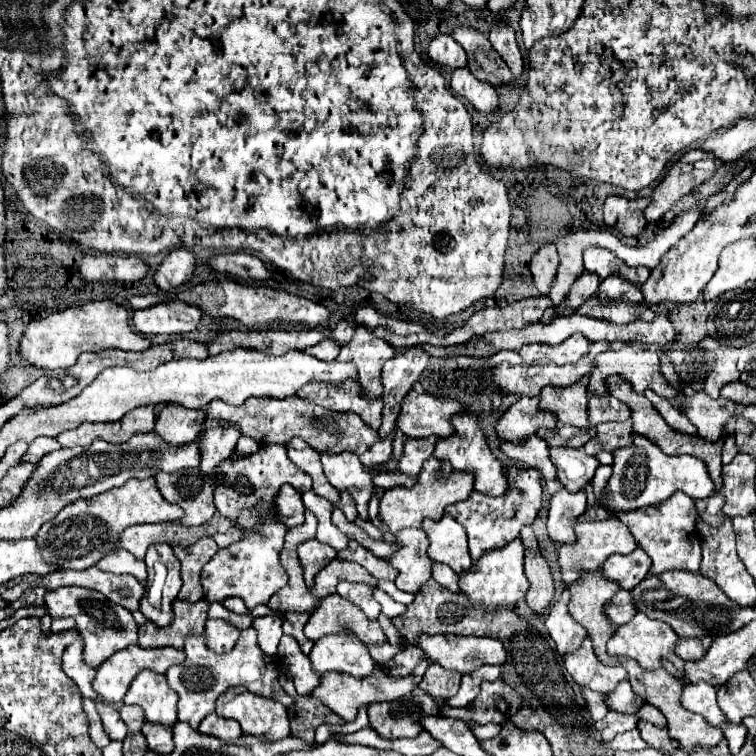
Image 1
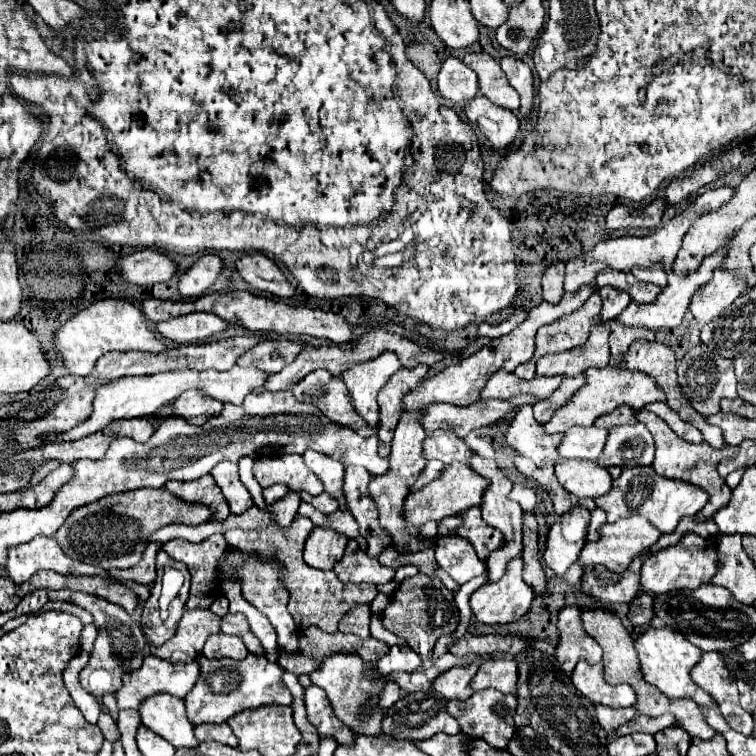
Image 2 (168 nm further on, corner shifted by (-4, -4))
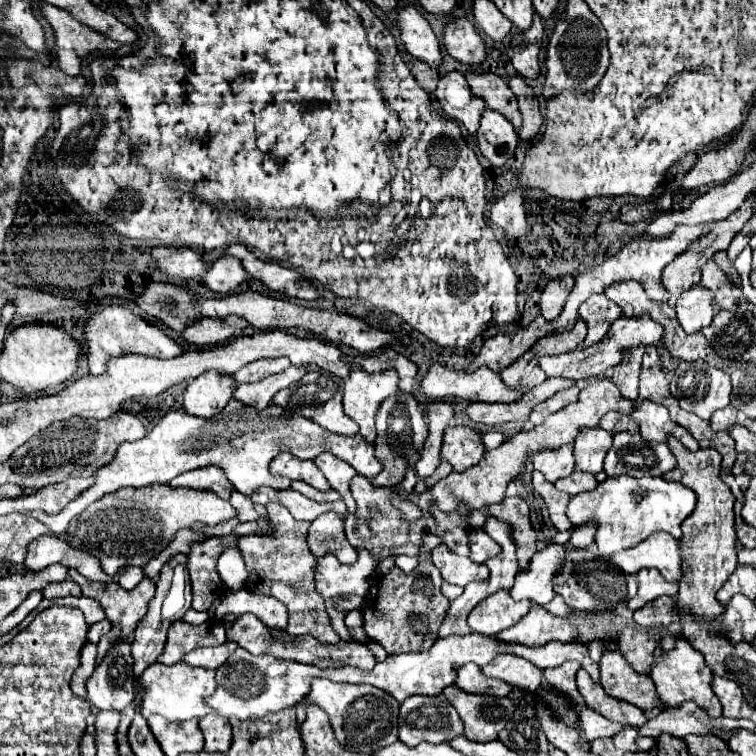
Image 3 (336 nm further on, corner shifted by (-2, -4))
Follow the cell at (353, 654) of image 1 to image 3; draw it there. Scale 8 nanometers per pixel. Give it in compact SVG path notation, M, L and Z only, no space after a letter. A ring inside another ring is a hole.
M314 679L312 691L306 701L318 705L330 715L336 739L346 749L358 753L374 753L376 749L386 747L398 739L396 727L398 727L400 703L394 701L394 697L390 697L382 689L376 689L372 685L350 685L350 683L332 683L328 679Z

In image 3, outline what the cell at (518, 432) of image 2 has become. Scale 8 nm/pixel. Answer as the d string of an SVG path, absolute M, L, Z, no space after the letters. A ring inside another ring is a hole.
M562 445L562 449L538 449L538 453L532 453L532 465L554 483L574 471L574 457L570 449L570 445Z

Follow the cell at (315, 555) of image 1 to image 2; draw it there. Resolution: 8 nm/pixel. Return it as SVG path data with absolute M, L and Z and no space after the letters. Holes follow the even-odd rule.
M314 527L306 539L304 561L316 569L332 569L344 555L348 537L328 527Z

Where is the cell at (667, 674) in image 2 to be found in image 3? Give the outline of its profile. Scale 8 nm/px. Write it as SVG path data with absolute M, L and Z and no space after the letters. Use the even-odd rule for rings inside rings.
M676 635L676 639L674 639L674 649L670 649L670 651L662 649L660 645L654 649L654 663L652 663L652 669L650 669L650 679L652 679L654 685L656 685L658 697L660 697L666 705L676 707L676 705L692 699L692 701L696 701L702 709L706 709L710 717L722 715L718 697L716 697L714 691L710 689L712 669L706 665L702 653L698 653L698 651L686 641L684 635Z

